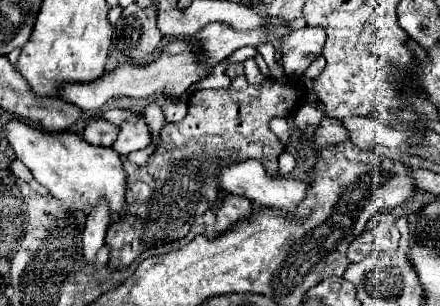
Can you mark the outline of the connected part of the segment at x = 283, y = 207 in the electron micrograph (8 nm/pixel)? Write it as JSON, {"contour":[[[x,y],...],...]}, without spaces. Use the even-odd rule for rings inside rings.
{"contour":[[[243,160],[243,162],[221,168],[219,174],[217,174],[217,182],[219,182],[221,190],[225,190],[229,194],[241,194],[249,200],[255,200],[257,204],[261,204],[265,208],[273,208],[273,210],[279,210],[279,212],[293,212],[297,208],[297,204],[305,198],[307,188],[309,188],[307,184],[291,180],[291,178],[267,176],[263,164],[257,162],[257,160]]]}

